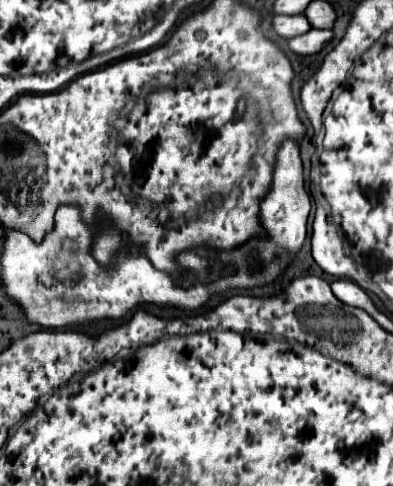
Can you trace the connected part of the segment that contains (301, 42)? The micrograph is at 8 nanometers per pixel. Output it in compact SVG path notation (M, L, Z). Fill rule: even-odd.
M311 29L299 37L289 39L289 49L299 55L313 55L319 53L325 47L325 43L329 43L331 39L333 39L333 31Z

